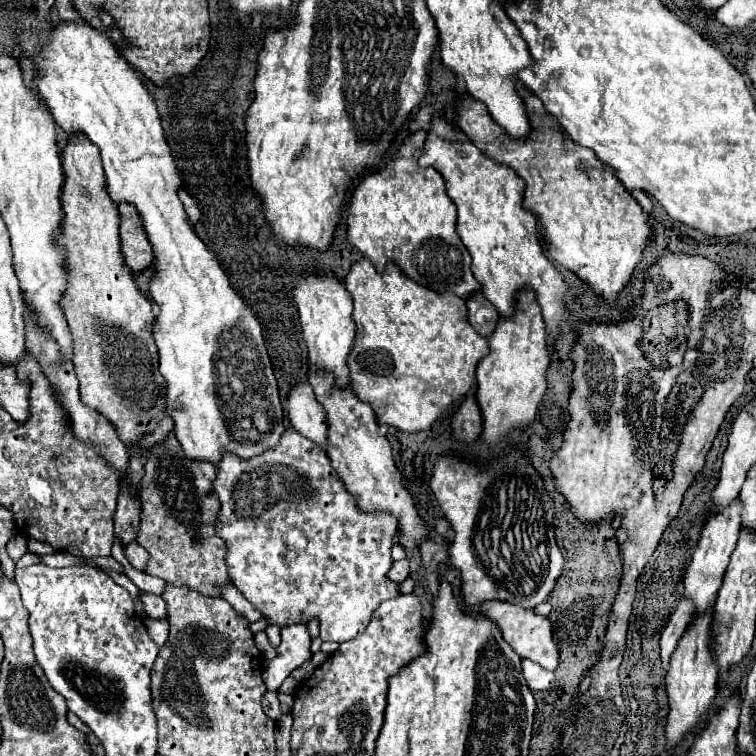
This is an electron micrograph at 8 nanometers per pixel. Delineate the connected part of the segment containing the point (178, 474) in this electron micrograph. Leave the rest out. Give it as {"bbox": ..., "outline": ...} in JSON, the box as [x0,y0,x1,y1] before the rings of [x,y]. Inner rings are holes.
{"bbox":[137,433,231,597],"outline":[[[175,433],[147,451],[143,493],[141,493],[141,525],[137,543],[149,553],[145,573],[161,577],[171,585],[185,585],[203,595],[219,597],[219,585],[231,583],[225,567],[227,547],[215,535],[215,519],[219,499],[213,491],[215,465],[209,461],[189,459]]]}

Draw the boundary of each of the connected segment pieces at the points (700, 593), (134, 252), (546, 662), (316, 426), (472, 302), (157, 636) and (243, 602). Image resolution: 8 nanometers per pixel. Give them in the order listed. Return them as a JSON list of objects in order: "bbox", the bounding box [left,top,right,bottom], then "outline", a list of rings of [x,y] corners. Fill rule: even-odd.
[{"bbox":[683,499,743,613],"outline":[[[735,499],[733,503],[723,507],[719,513],[709,517],[705,527],[703,527],[701,539],[699,539],[699,543],[695,547],[695,553],[693,553],[693,561],[691,561],[687,577],[683,581],[685,595],[691,597],[693,603],[695,603],[695,613],[705,611],[705,609],[715,605],[715,599],[717,599],[717,593],[719,593],[725,569],[729,565],[729,557],[735,551],[735,545],[737,545],[737,539],[739,539],[741,511],[743,511],[743,505],[739,503],[739,499]]]},{"bbox":[119,203,153,275],"outline":[[[127,203],[119,205],[119,217],[121,217],[121,253],[131,269],[133,275],[143,273],[151,261],[153,251],[147,243],[147,235],[143,235],[143,227],[139,223],[139,215],[135,215],[135,209]]]},{"bbox":[471,601,559,671],"outline":[[[485,601],[477,607],[473,607],[471,611],[481,611],[489,619],[493,619],[501,627],[503,639],[513,647],[513,651],[517,655],[521,655],[523,659],[531,659],[531,661],[539,663],[547,671],[557,669],[557,665],[559,665],[559,647],[553,639],[553,625],[547,617],[537,615],[533,609],[523,609],[519,605],[511,605],[511,603],[505,603],[505,601]]]},{"bbox":[287,383,327,447],"outline":[[[297,383],[287,395],[287,413],[291,425],[307,439],[327,447],[327,423],[323,407],[317,403],[309,383]]]},{"bbox":[465,291,499,337],"outline":[[[481,291],[473,293],[469,299],[465,299],[467,309],[469,309],[469,323],[473,325],[473,329],[487,337],[491,333],[491,329],[495,329],[499,313],[495,311],[495,307],[485,299],[485,295]]]},{"bbox":[145,617,169,647],"outline":[[[147,617],[145,619],[145,625],[147,625],[147,631],[149,631],[149,635],[151,635],[151,639],[161,647],[165,641],[167,641],[167,635],[169,635],[169,623],[167,623],[167,619],[151,619],[151,617]]]},{"bbox":[221,584,262,623],"outline":[[[233,584],[221,588],[221,598],[229,602],[237,612],[245,615],[250,623],[256,622],[262,617],[262,614],[245,599]]]}]

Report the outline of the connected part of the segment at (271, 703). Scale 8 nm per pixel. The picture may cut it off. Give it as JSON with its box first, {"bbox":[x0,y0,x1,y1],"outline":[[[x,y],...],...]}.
{"bbox":[263,691,281,719],"outline":[[[267,691],[265,695],[263,695],[263,711],[265,711],[265,715],[269,717],[269,719],[279,719],[279,715],[281,715],[281,709],[279,709],[279,699],[277,699],[277,693],[273,693],[273,691]]]}

